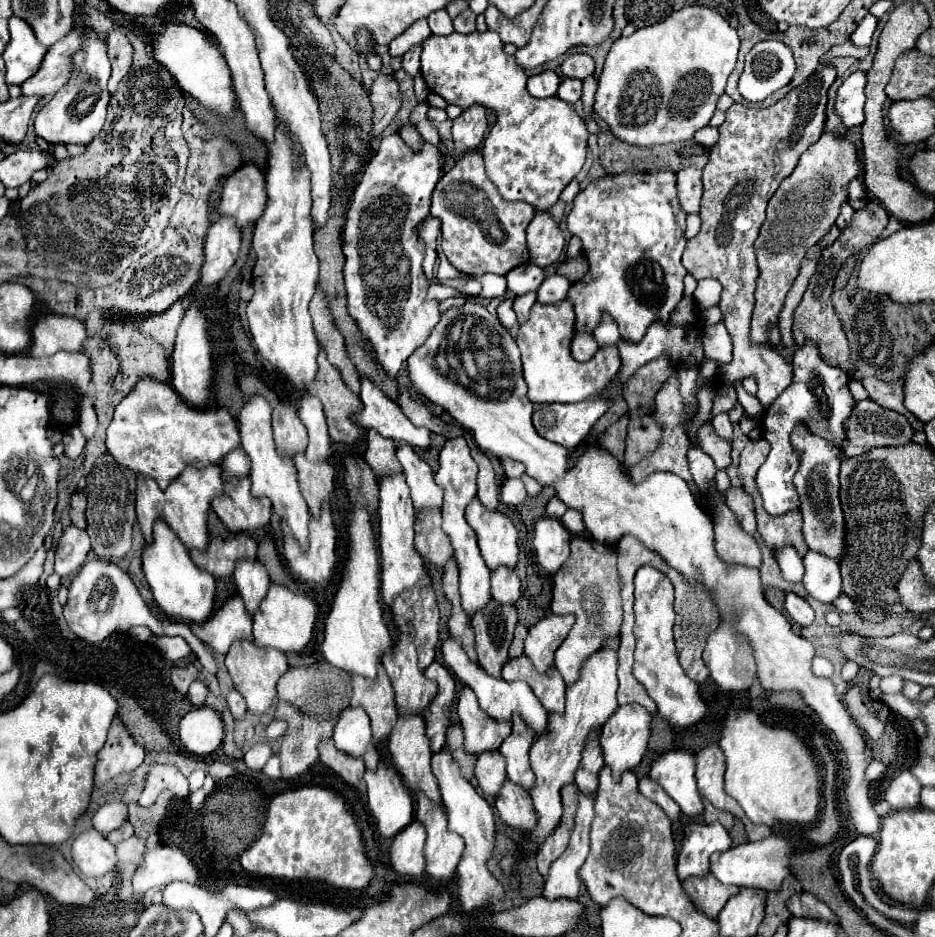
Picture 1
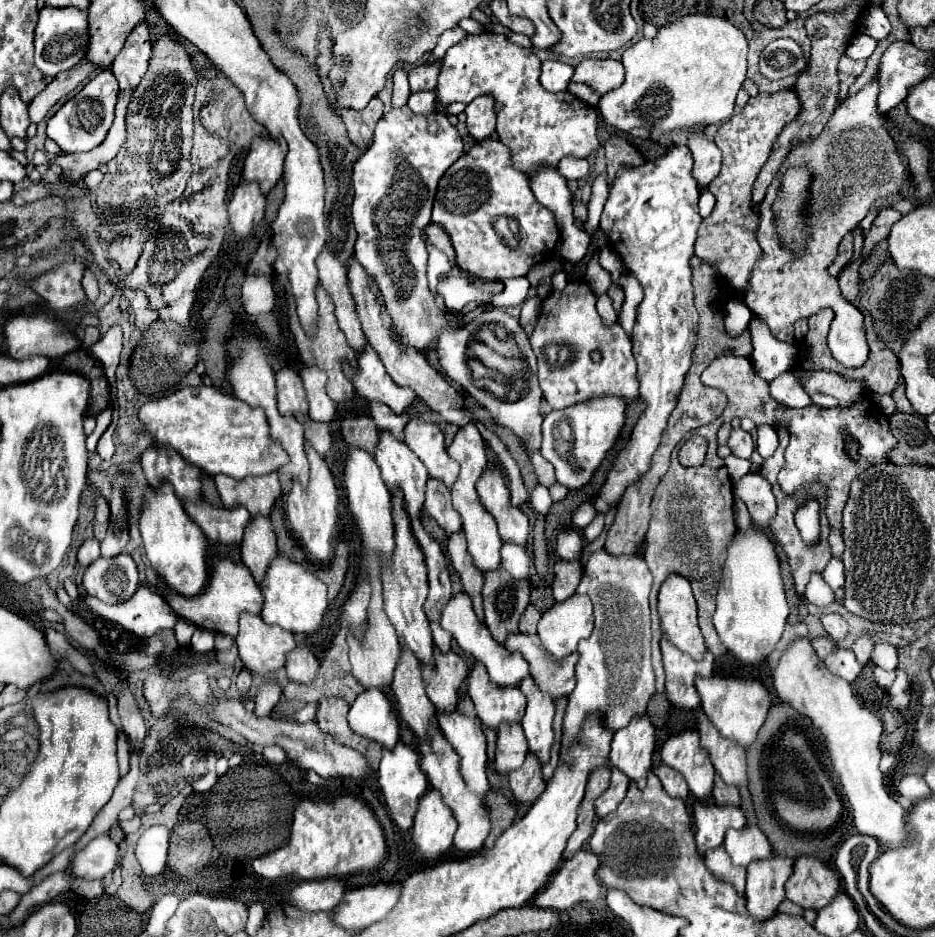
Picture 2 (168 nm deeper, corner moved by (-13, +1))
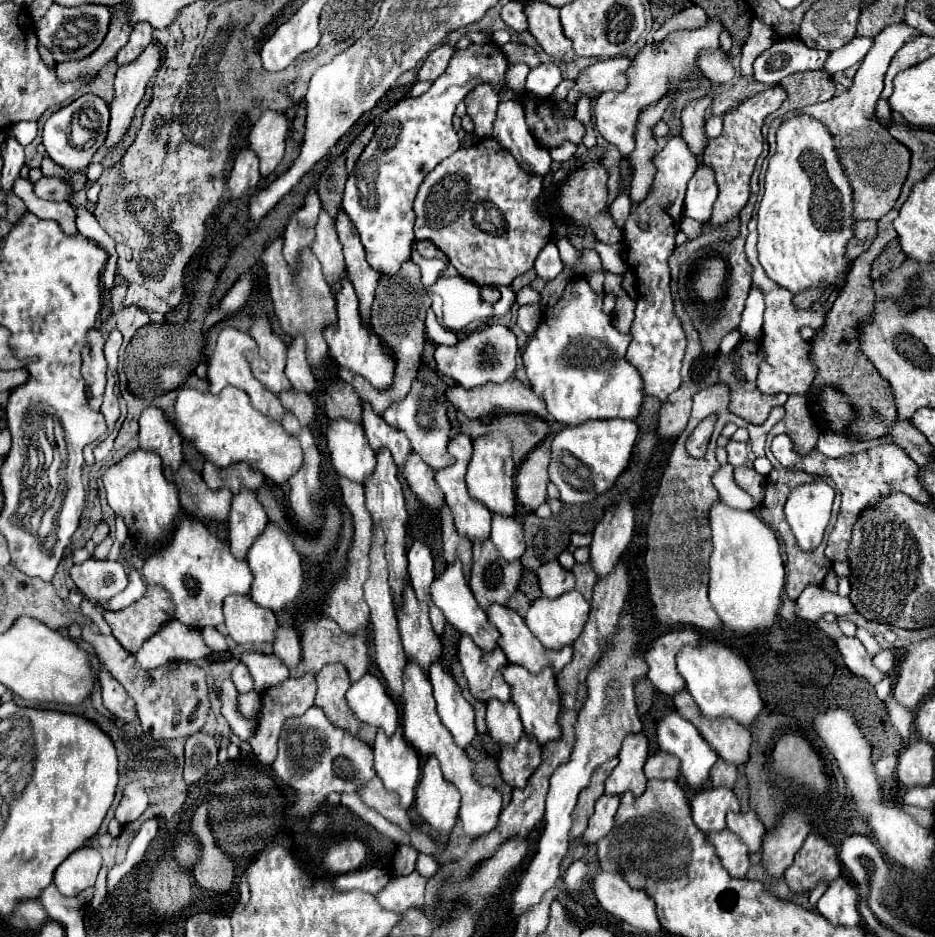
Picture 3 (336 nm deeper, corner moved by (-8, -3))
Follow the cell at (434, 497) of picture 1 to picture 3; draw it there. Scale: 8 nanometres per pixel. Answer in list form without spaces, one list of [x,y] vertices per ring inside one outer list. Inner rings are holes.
[[[418,378],[416,384],[412,384],[408,396],[404,396],[404,400],[400,404],[392,404],[392,408],[388,408],[388,412],[384,412],[382,418],[408,436],[412,450],[418,452],[420,458],[430,468],[440,470],[444,466],[454,464],[454,458],[446,450],[448,434],[450,434],[450,422],[448,422],[448,416],[446,416],[446,404],[436,396],[436,388],[432,384],[428,384],[428,382]]]

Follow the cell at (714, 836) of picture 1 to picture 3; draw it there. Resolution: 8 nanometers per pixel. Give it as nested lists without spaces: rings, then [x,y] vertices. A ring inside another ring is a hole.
[[[726,786],[702,788],[692,798],[692,818],[706,834],[722,830],[726,826],[726,812],[738,812],[738,798]]]

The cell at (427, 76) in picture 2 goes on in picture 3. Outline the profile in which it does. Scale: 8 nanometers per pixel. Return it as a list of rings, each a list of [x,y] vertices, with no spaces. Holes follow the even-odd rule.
[[[442,44],[436,50],[432,50],[428,60],[424,62],[424,66],[418,72],[418,80],[436,80],[438,76],[442,76],[444,70],[448,68],[450,58],[454,56],[454,52],[456,52],[456,48],[448,46],[448,44]]]

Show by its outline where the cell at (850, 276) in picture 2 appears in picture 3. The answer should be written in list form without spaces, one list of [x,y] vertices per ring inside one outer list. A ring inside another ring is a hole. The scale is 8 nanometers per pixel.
[[[896,210],[888,212],[886,216],[882,216],[878,220],[878,238],[874,240],[874,244],[870,246],[870,250],[866,250],[864,254],[860,254],[856,260],[854,260],[854,266],[852,266],[852,272],[848,276],[848,284],[846,288],[842,288],[842,292],[838,294],[834,306],[832,306],[832,312],[828,316],[828,322],[826,322],[826,328],[822,334],[816,334],[812,338],[812,362],[816,364],[818,368],[818,374],[816,374],[816,380],[814,384],[810,386],[806,398],[808,402],[814,400],[814,394],[820,390],[820,388],[826,388],[826,386],[834,386],[838,390],[842,390],[850,400],[852,400],[852,406],[856,404],[856,412],[860,414],[860,422],[856,422],[856,426],[852,428],[844,428],[844,430],[828,430],[824,428],[824,422],[814,416],[814,422],[816,426],[822,430],[822,432],[834,432],[834,434],[842,434],[850,440],[878,440],[878,438],[884,438],[896,418],[896,408],[894,408],[894,400],[892,400],[892,394],[890,394],[890,386],[882,380],[882,376],[876,372],[876,368],[866,360],[866,356],[858,350],[858,324],[856,320],[862,320],[864,316],[872,314],[872,306],[874,306],[874,290],[872,290],[872,278],[870,278],[870,270],[872,270],[872,262],[878,258],[878,254],[884,250],[884,246],[896,238],[896,230],[892,226],[892,220],[898,216]]]

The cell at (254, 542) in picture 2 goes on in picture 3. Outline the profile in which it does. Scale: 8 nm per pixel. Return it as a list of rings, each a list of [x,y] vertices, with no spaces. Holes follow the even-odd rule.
[[[238,492],[232,496],[232,516],[228,516],[230,550],[236,558],[246,558],[252,540],[264,530],[268,516],[256,498],[256,492]]]

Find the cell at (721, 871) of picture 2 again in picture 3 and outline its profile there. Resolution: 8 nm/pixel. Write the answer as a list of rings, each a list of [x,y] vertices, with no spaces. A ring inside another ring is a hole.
[[[724,828],[724,832],[716,832],[714,836],[708,836],[708,838],[714,844],[722,860],[722,866],[728,870],[728,874],[734,878],[744,878],[750,866],[750,858],[748,858],[748,848],[744,848],[744,842],[740,840],[740,836]]]

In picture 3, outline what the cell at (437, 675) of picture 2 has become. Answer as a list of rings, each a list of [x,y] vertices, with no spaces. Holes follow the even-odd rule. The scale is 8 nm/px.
[[[408,584],[408,592],[404,592],[404,604],[396,608],[398,628],[402,636],[402,644],[408,658],[414,658],[424,670],[430,670],[430,664],[440,660],[442,644],[440,638],[432,632],[428,612],[420,608],[420,602],[416,600],[414,588]]]

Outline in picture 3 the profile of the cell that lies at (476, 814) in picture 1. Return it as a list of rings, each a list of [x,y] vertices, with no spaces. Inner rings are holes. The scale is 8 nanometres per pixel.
[[[440,660],[430,668],[430,680],[434,686],[434,698],[438,704],[438,716],[442,724],[450,730],[456,744],[460,748],[468,748],[472,738],[476,736],[474,726],[474,708],[462,696],[460,686],[454,676],[442,666]]]

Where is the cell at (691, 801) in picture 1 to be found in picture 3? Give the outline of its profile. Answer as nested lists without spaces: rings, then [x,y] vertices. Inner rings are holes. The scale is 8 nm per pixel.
[[[678,712],[664,714],[656,726],[656,738],[660,750],[680,758],[680,772],[686,782],[700,788],[718,756],[700,732],[696,732],[696,726],[684,720]]]

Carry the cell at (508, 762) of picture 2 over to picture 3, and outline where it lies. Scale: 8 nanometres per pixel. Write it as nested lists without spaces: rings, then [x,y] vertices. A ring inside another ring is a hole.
[[[488,700],[486,726],[496,744],[516,744],[522,736],[522,720],[512,702],[500,704],[500,700]]]

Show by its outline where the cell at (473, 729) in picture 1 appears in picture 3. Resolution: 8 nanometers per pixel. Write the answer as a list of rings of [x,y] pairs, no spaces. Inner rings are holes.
[[[460,636],[458,642],[458,658],[464,668],[464,676],[468,680],[470,692],[476,700],[488,702],[490,698],[498,698],[502,702],[510,700],[510,686],[504,682],[502,666],[508,662],[500,648],[492,652],[484,652],[478,648],[470,636]]]

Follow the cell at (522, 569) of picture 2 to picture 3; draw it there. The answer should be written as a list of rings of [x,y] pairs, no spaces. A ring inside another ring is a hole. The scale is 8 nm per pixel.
[[[492,514],[492,532],[490,540],[498,548],[504,560],[518,560],[526,548],[524,530],[516,518],[510,516],[494,516]]]

